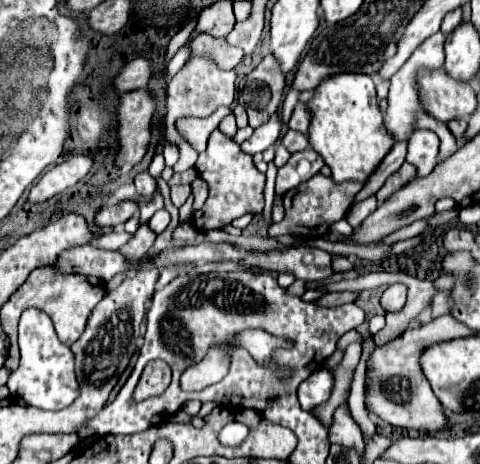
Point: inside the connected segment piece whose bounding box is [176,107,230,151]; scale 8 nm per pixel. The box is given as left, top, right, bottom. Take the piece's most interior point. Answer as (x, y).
(195, 131)

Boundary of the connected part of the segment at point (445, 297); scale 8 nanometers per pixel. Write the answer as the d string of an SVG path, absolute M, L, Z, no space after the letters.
M450 291L436 293L430 301L430 309L432 309L432 317L440 317L440 315L450 313Z

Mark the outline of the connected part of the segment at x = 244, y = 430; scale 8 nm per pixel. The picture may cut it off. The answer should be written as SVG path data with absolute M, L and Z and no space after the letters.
M230 421L226 427L224 427L224 435L220 435L220 443L222 445L240 445L248 435L248 427L240 421Z

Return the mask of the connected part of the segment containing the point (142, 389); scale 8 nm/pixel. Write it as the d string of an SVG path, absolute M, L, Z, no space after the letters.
M150 361L142 371L132 398L140 402L147 397L161 395L168 385L170 385L170 367L164 361Z

